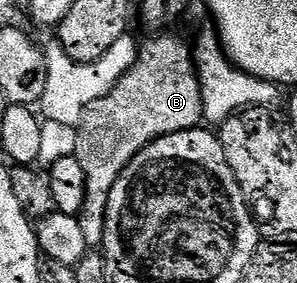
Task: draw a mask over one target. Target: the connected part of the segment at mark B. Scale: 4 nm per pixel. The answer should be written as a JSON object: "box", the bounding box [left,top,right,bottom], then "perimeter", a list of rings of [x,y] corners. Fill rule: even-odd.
{"box":[75,33,204,245],"perimeter":[[[156,33],[145,43],[138,47],[138,58],[134,66],[124,74],[106,93],[106,97],[98,97],[84,111],[78,126],[76,127],[76,153],[75,162],[80,162],[80,171],[84,174],[84,200],[80,203],[78,218],[82,225],[82,233],[86,233],[86,241],[90,245],[96,245],[104,238],[104,222],[106,221],[106,205],[110,201],[110,189],[118,181],[122,169],[130,165],[130,161],[146,145],[153,143],[155,139],[166,137],[170,133],[179,131],[191,131],[201,126],[204,117],[202,105],[202,89],[200,79],[196,75],[194,66],[194,51],[184,39],[179,39],[173,33]]]}

